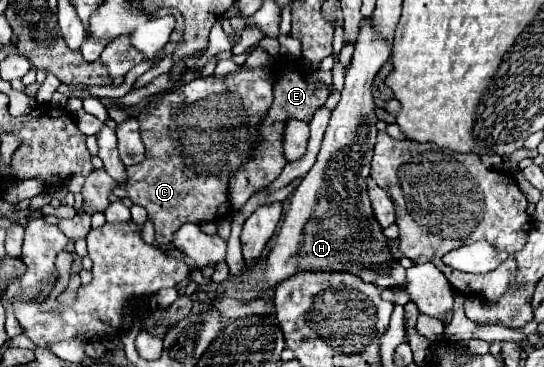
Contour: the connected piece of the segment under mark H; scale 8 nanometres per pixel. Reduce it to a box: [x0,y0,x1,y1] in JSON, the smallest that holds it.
[265,17,405,289]

